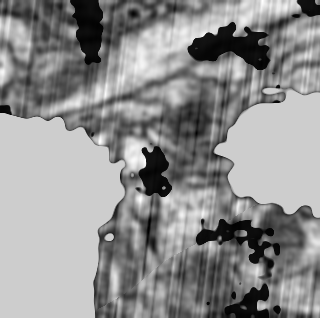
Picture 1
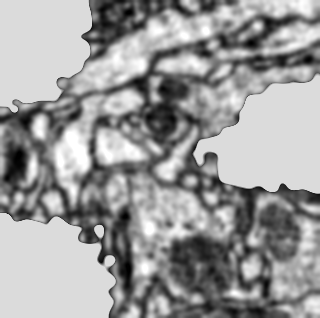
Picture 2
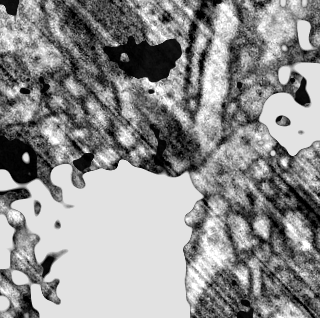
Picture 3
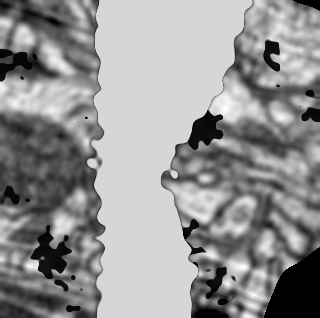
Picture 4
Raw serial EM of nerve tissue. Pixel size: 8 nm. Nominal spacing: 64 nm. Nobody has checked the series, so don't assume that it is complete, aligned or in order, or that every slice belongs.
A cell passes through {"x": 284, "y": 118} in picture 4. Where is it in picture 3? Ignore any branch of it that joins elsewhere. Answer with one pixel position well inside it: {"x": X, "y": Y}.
{"x": 240, "y": 232}

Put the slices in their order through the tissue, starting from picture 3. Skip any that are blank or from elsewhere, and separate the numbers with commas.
3, 2, 1, 4

